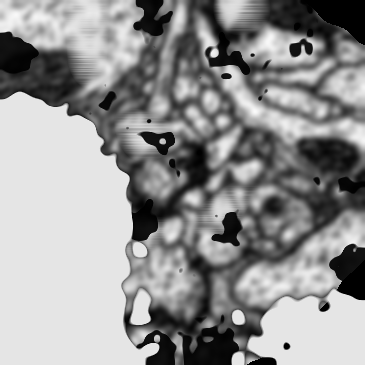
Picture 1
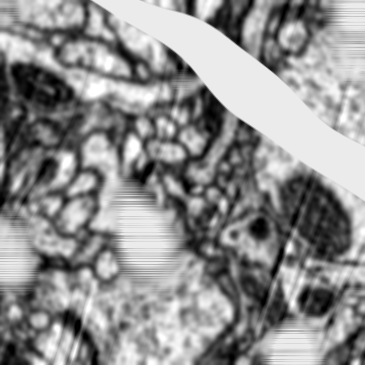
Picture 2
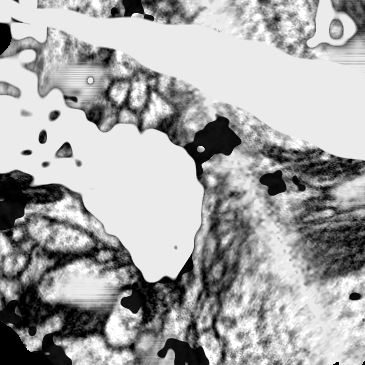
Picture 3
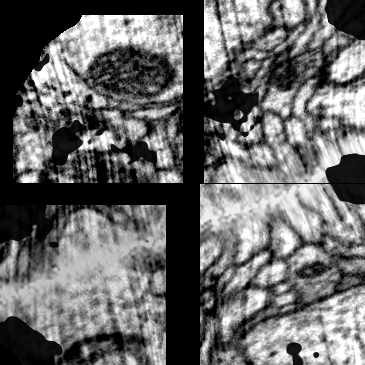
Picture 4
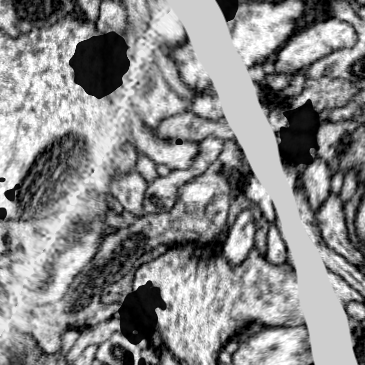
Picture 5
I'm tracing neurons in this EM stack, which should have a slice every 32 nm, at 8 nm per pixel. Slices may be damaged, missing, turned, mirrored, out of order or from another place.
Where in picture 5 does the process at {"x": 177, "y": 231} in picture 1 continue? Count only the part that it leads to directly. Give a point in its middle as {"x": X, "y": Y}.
{"x": 237, "y": 244}

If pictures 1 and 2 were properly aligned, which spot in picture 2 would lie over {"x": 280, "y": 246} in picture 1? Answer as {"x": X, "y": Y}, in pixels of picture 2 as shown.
{"x": 10, "y": 197}

